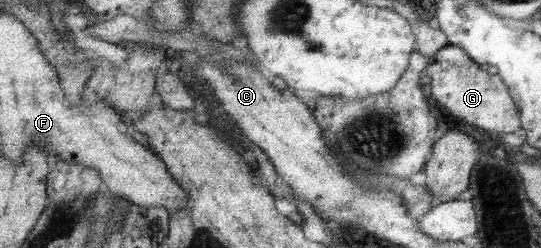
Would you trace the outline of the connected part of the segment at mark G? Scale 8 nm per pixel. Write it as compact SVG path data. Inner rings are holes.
M445 45L439 48L427 62L425 75L430 78L428 96L433 102L467 124L473 124L492 134L515 132L521 128L519 113L505 83L497 74L488 74L479 69L479 65L457 46Z

